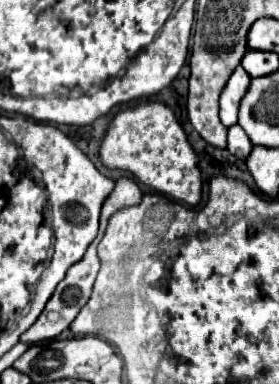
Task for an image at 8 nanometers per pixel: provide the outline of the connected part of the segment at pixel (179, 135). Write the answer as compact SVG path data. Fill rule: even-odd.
M144 100L118 112L102 140L100 158L106 168L128 170L142 184L168 195L171 199L190 207L197 207L200 202L202 182L196 154L188 144L186 134L172 110L159 101Z

